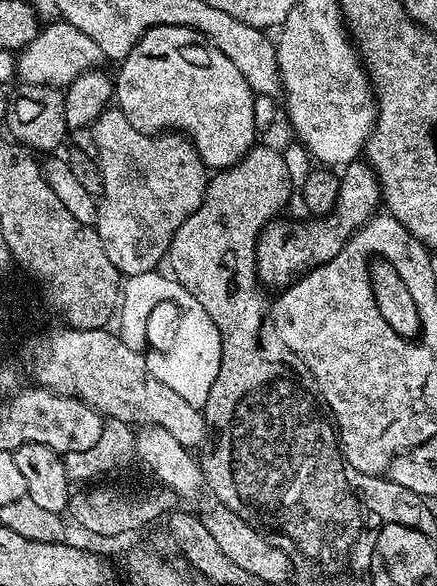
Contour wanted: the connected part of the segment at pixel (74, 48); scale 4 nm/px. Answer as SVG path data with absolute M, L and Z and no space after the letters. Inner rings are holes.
M57 22L57 24L45 23L39 34L26 47L19 49L16 56L16 76L24 84L48 84L51 88L61 90L68 87L82 74L91 72L105 63L106 57L98 46L98 42L82 34L74 26Z

